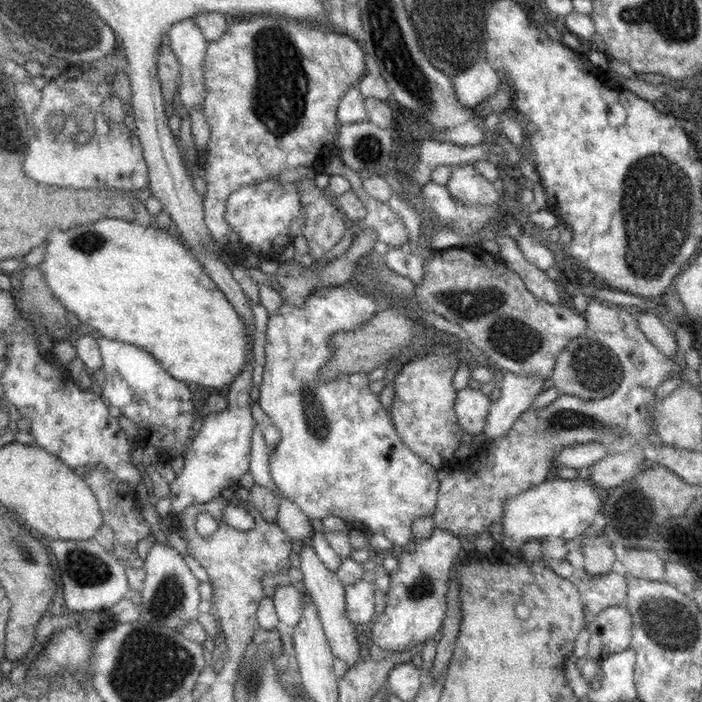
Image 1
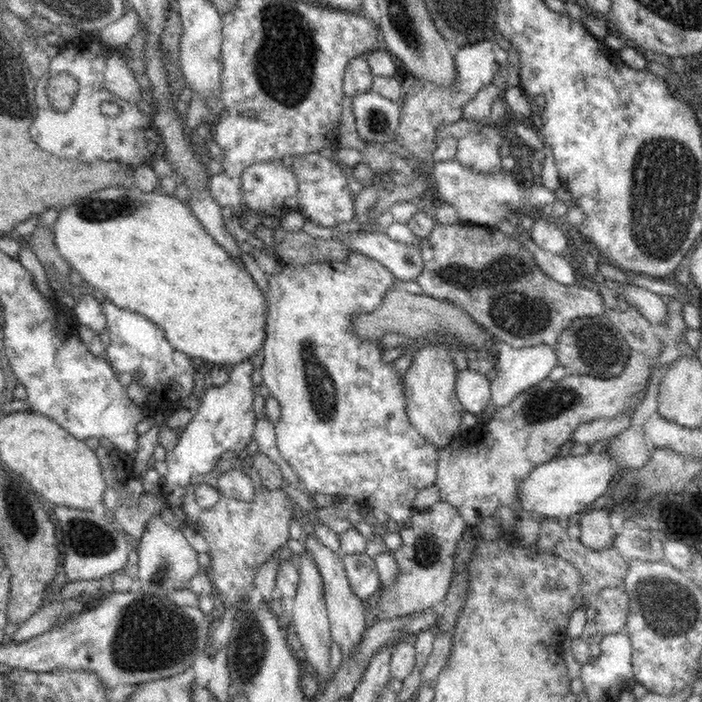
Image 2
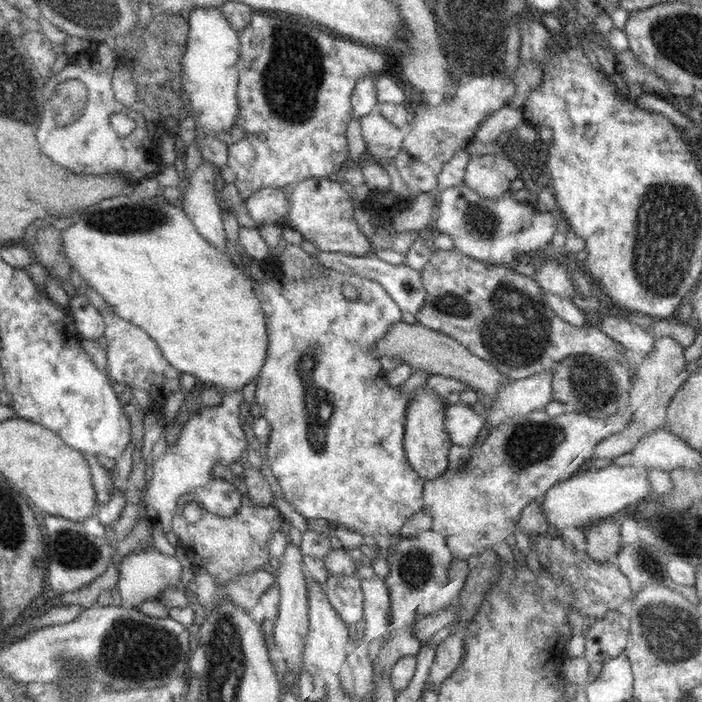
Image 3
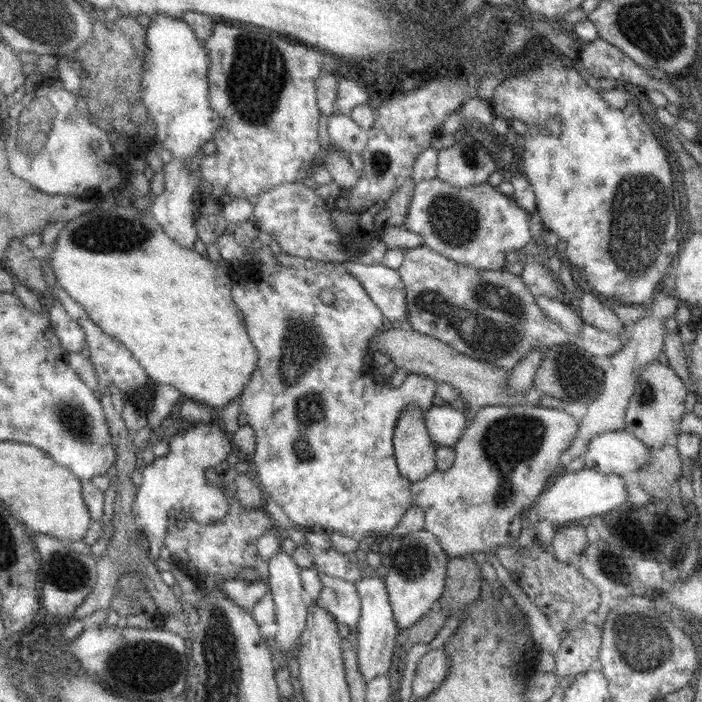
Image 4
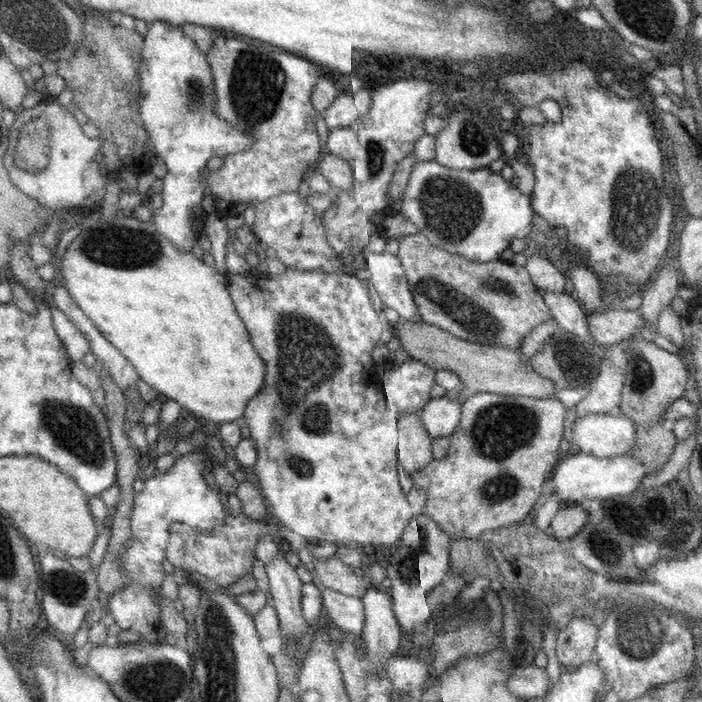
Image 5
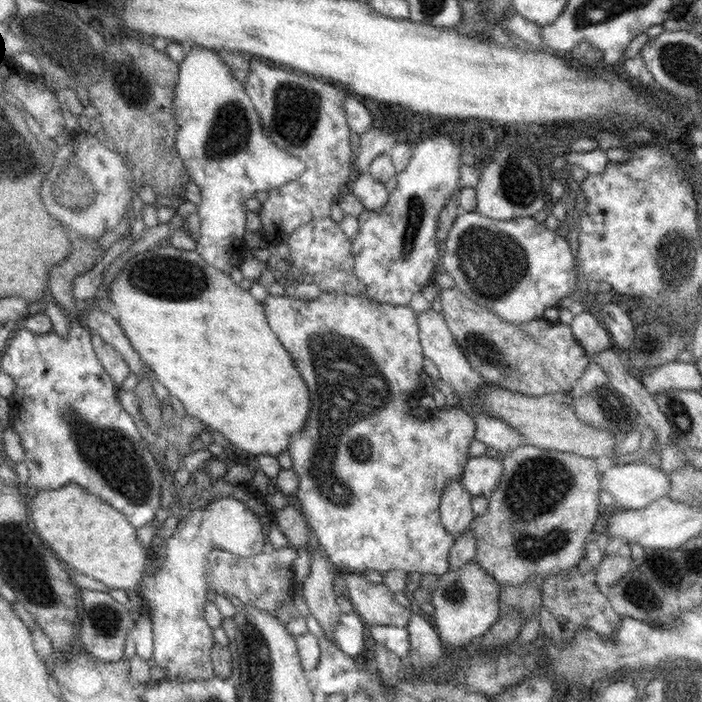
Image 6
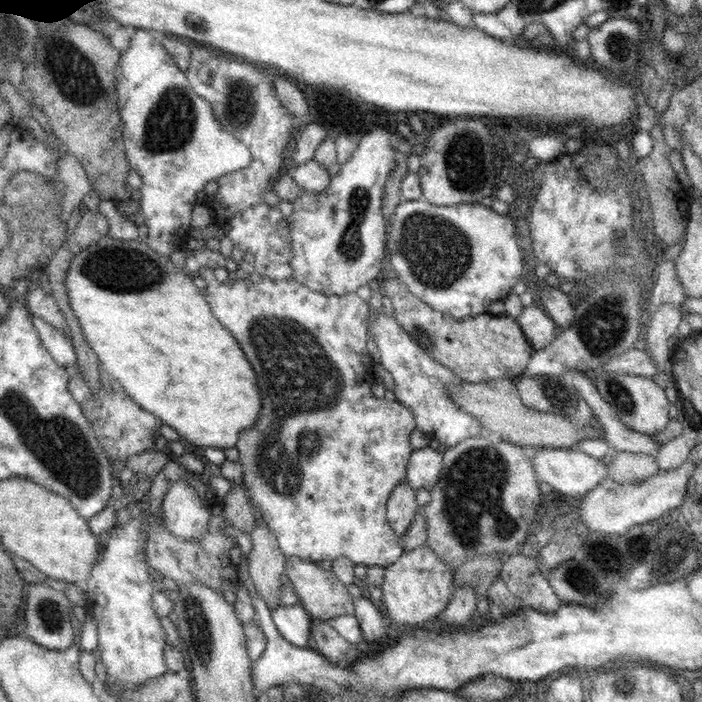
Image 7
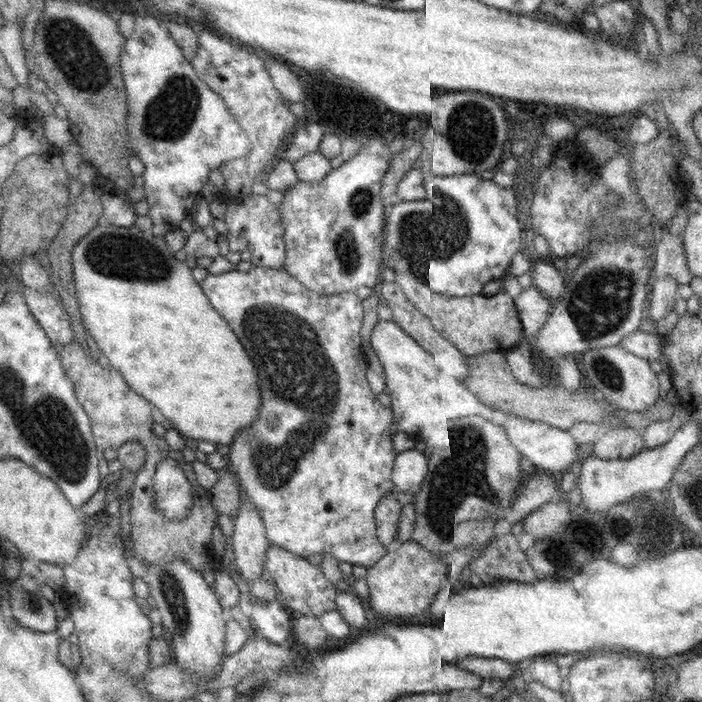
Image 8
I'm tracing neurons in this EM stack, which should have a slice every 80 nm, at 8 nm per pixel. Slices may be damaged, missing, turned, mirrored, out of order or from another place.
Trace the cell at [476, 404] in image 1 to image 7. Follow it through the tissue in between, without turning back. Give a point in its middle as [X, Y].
[424, 468]

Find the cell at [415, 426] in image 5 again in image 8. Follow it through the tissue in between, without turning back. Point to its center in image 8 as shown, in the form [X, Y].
[387, 512]

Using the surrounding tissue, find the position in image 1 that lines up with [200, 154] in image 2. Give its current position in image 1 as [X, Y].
[192, 183]

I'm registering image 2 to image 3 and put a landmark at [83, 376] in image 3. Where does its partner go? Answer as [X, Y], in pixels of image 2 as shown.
[89, 366]

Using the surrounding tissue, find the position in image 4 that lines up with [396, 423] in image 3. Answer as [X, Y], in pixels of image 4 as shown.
[381, 424]

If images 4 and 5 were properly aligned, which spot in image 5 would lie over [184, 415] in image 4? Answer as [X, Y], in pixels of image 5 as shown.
[185, 428]

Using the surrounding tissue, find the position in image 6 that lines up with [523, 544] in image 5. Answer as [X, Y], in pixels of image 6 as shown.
[567, 598]

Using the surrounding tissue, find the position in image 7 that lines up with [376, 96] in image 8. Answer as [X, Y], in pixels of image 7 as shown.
[370, 97]

